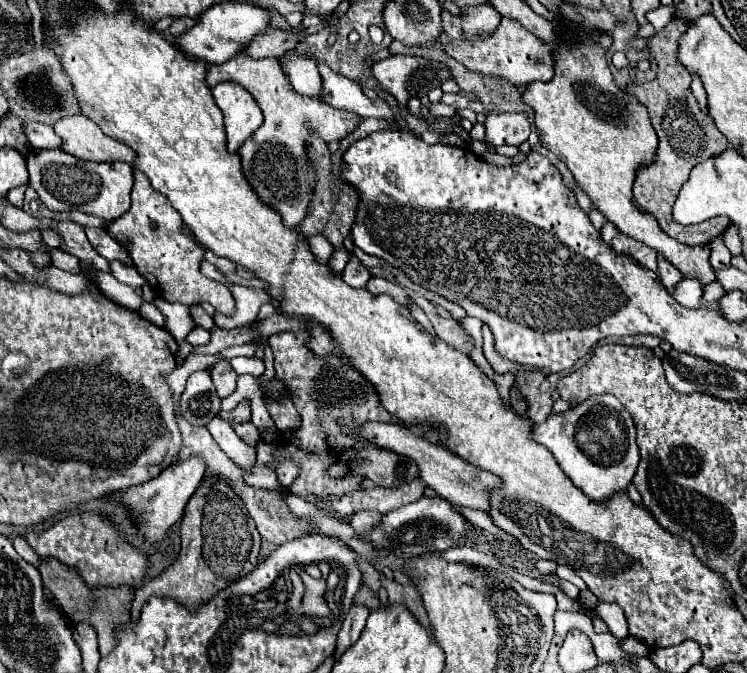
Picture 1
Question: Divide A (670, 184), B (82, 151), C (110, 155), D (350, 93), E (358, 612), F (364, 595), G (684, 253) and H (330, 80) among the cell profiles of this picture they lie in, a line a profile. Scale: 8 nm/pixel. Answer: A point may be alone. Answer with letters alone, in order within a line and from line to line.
A
B C
D H
E
F
G

